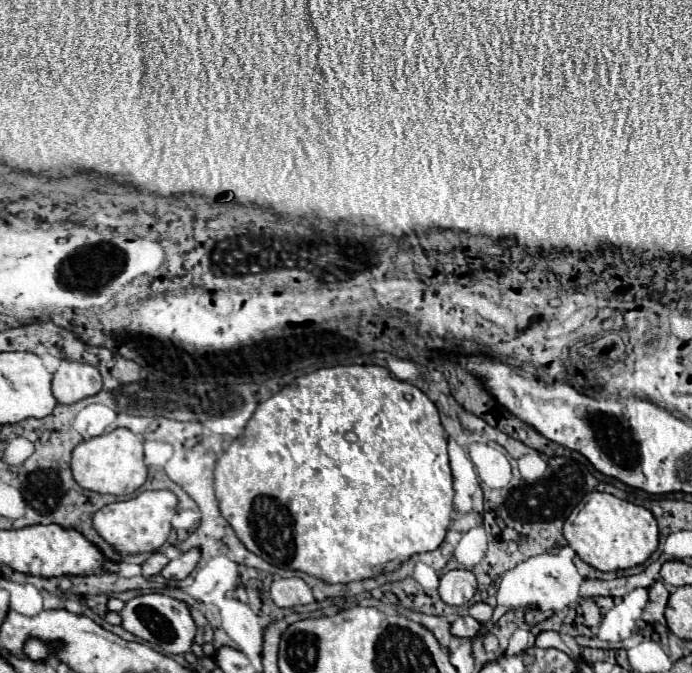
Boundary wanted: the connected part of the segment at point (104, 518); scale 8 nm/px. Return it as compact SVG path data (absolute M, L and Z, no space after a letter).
M143 491L129 501L105 505L93 515L95 531L121 555L155 553L171 533L171 519L177 513L177 497L171 491Z

